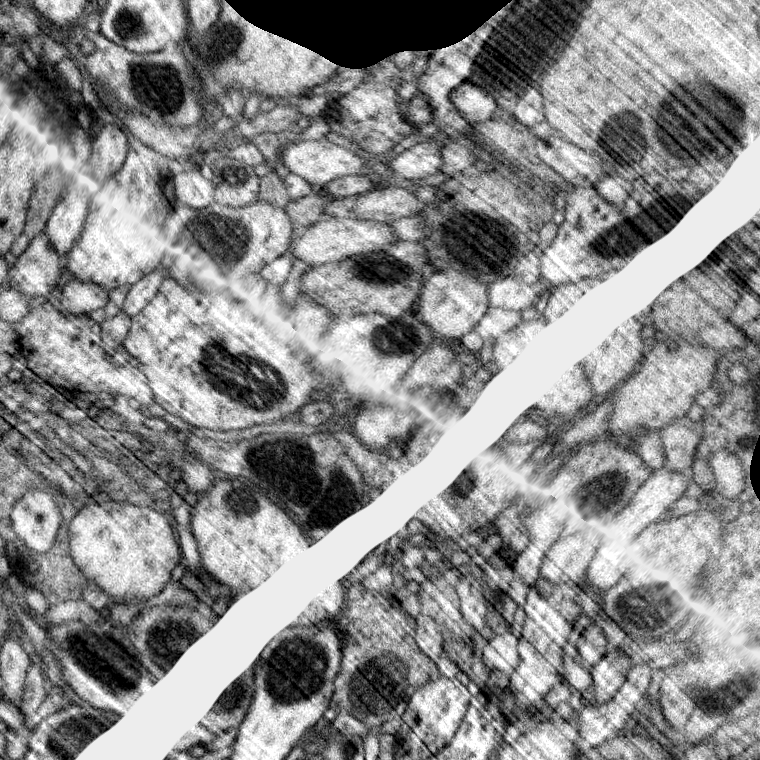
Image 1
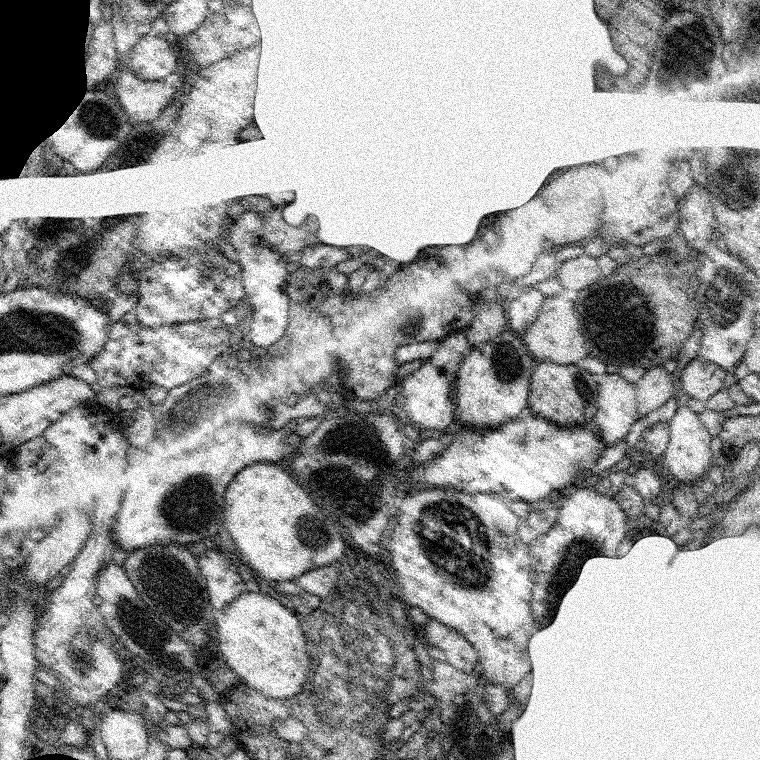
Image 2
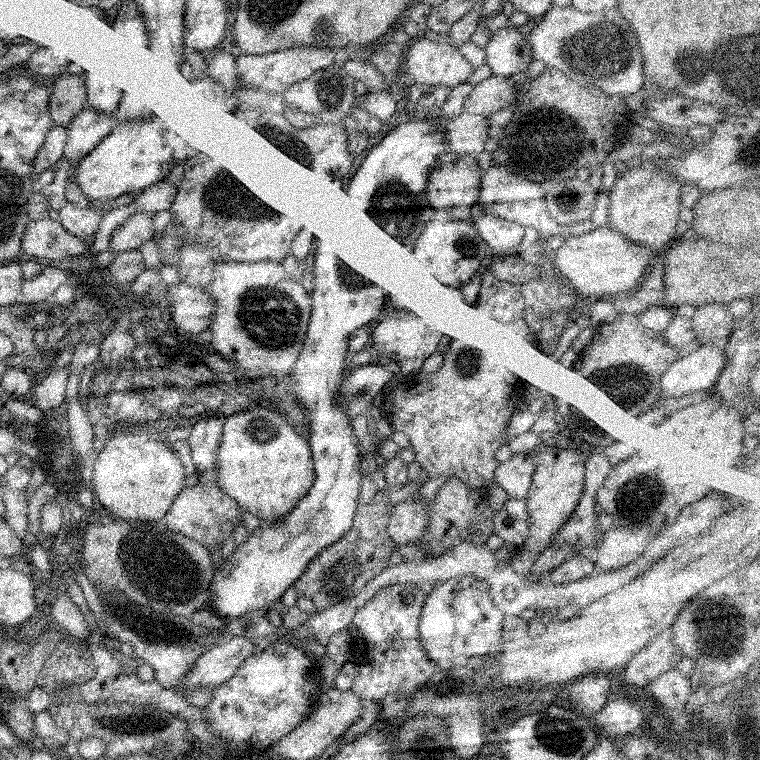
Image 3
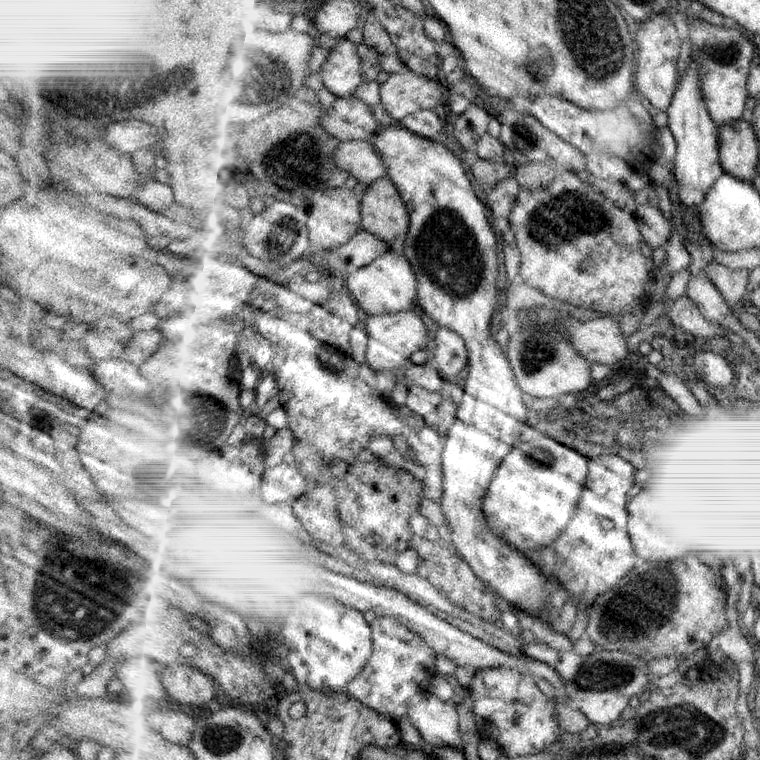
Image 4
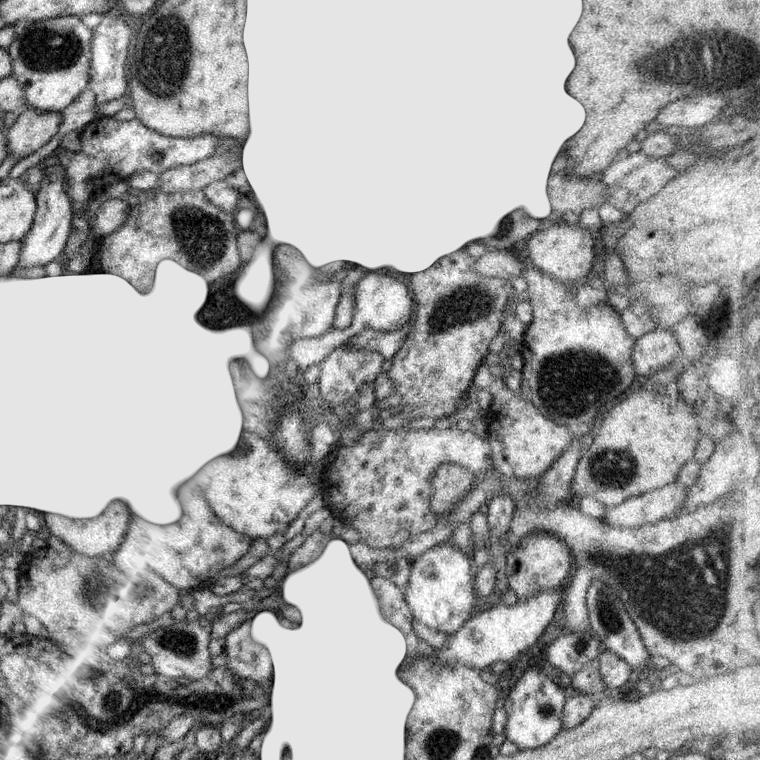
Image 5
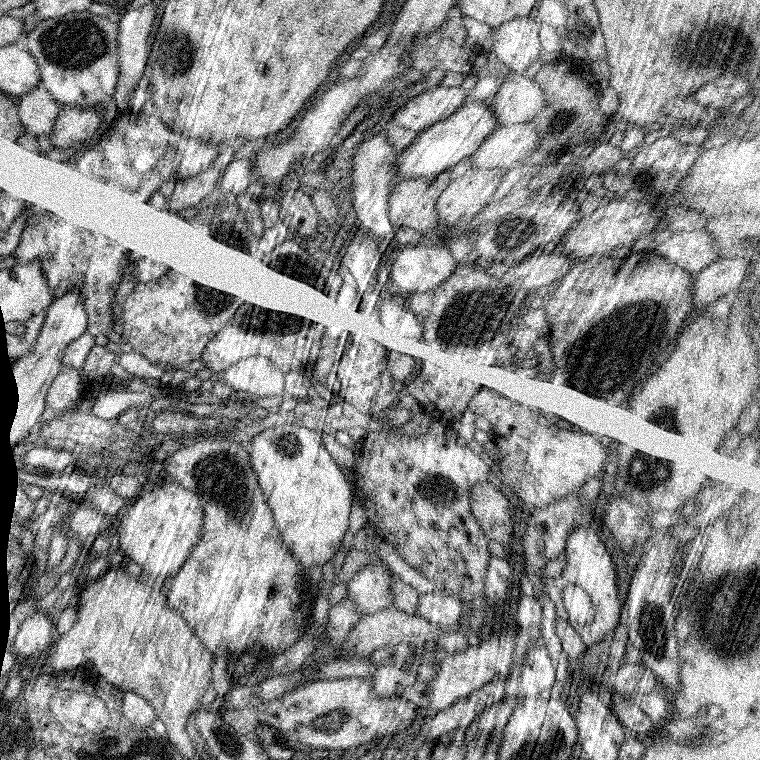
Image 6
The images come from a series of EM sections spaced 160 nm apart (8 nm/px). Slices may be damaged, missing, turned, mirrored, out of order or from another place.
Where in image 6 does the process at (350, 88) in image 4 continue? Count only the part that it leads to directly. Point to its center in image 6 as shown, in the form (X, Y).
(518, 45)

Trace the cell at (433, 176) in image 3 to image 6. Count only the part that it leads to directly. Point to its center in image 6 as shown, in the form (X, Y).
(412, 203)

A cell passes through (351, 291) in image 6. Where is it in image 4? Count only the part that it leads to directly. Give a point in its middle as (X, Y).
(448, 356)

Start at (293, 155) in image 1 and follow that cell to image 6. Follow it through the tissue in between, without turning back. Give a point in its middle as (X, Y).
(436, 104)

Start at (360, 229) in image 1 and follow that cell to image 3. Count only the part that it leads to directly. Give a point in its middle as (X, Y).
(469, 134)

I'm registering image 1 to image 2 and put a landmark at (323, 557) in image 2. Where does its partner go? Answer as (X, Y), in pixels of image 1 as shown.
(224, 488)

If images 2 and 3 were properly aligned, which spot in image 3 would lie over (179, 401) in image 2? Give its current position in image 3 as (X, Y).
(346, 604)

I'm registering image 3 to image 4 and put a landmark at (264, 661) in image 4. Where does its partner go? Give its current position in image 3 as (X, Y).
(525, 643)

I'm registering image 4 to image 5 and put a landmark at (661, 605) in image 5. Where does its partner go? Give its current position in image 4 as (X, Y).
(96, 600)

